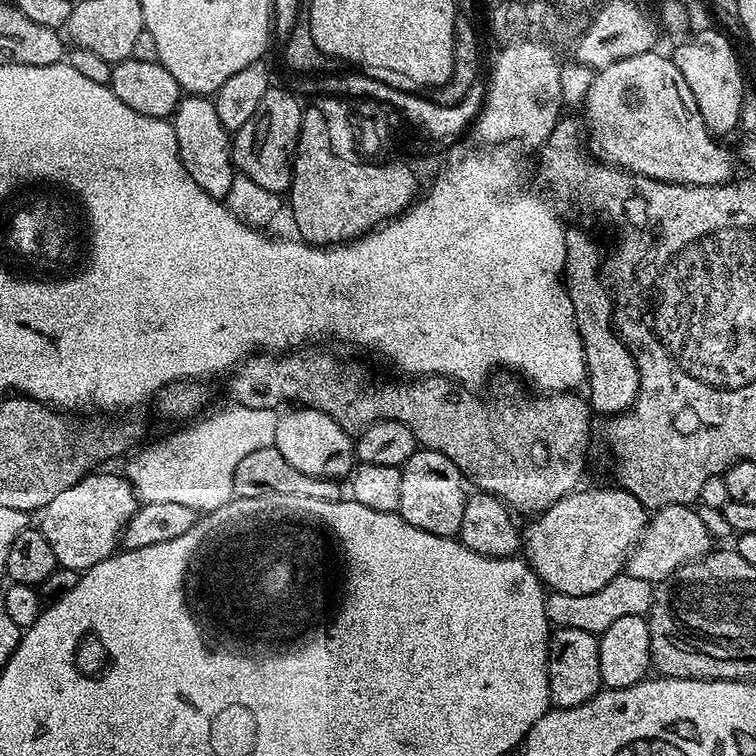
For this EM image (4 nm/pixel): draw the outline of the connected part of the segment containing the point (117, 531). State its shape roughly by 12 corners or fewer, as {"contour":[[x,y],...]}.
{"contour":[[82,477],[38,516],[57,565],[117,551],[138,507],[128,479]]}

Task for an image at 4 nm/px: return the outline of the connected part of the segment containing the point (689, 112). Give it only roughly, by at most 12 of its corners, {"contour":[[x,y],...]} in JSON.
{"contour":[[660,50],[605,64],[584,96],[595,159],[671,184],[733,179]]}

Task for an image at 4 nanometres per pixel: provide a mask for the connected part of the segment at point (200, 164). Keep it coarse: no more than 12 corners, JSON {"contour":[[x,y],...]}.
{"contour":[[185,95],[174,113],[186,174],[217,198],[237,171],[215,99]]}

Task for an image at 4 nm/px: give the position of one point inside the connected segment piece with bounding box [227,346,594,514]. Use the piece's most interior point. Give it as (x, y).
(530, 453)

